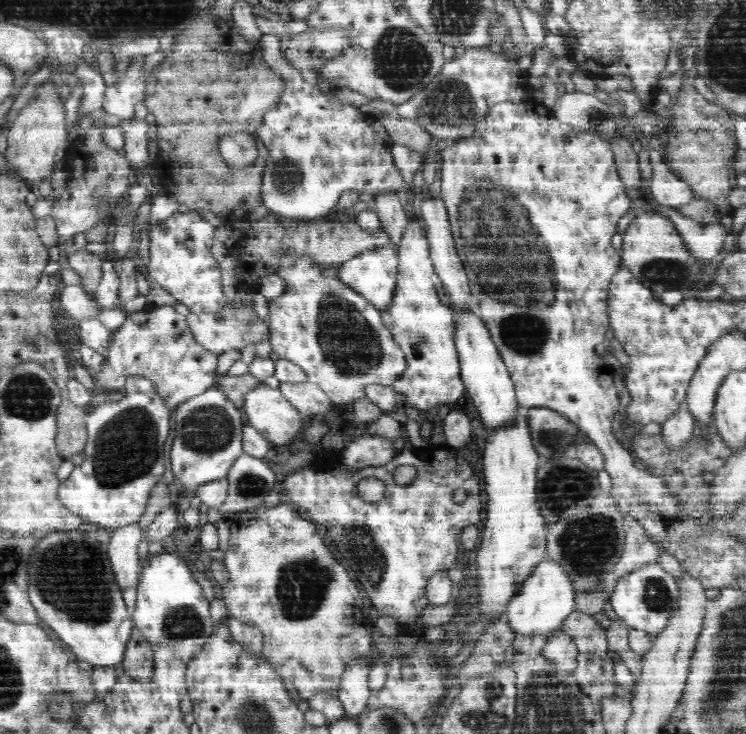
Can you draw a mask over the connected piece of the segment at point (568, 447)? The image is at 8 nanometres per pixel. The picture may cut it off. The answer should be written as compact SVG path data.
M530 407L528 416L531 440L541 462L569 456L585 437L566 415L550 407Z

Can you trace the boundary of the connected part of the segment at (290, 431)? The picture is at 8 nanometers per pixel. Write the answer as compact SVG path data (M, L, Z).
M256 386L244 396L243 408L248 424L272 442L272 446L290 442L302 430L300 411L286 400L279 388Z

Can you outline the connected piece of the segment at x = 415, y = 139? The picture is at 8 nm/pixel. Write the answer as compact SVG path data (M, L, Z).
M394 114L384 115L386 118L376 118L380 120L388 131L388 136L392 139L392 144L398 143L414 152L425 156L426 152L433 146L431 134L426 131L418 122L410 119L400 119Z

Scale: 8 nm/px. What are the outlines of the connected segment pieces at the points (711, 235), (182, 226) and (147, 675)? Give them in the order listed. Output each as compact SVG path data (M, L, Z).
M646 195L646 211L662 212L673 221L678 232L682 234L685 240L686 248L697 256L698 259L712 260L720 255L724 240L726 240L727 231L720 222L706 223L694 219L690 216L680 213L678 209L671 206L664 206Z
M189 210L185 213L176 212L168 220L164 220L162 224L152 226L148 233L150 261L147 265L147 270L151 278L172 294L176 301L186 305L191 313L220 312L224 308L224 304L226 304L227 298L222 289L221 264L210 253L210 248L212 248L212 244L216 240L214 238L214 230L216 228L212 224L208 224L198 214L198 211Z
M132 629L126 652L122 658L124 674L133 678L137 684L146 685L154 674L154 651L152 645L140 630Z

